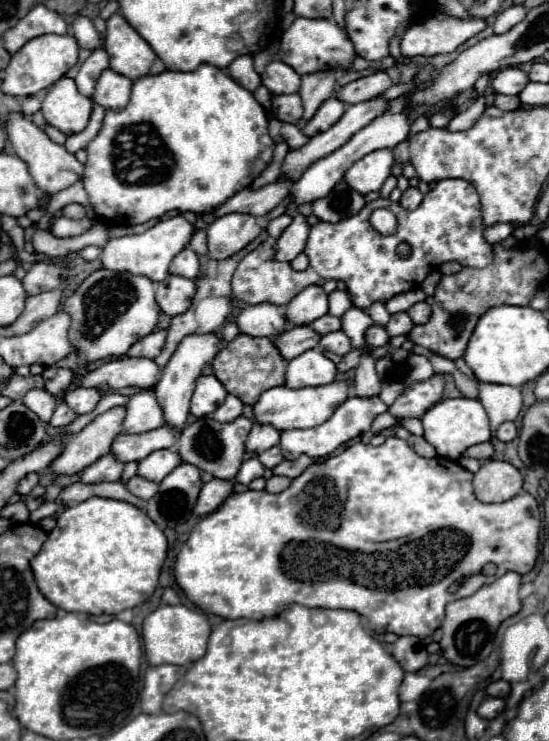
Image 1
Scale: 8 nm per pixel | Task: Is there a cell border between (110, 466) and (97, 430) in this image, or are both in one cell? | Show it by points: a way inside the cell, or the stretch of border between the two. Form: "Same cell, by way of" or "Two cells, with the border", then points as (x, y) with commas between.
Two cells, with the border (82, 472), (87, 466), (96, 462), (102, 455), (105, 455), (106, 451), (111, 451)

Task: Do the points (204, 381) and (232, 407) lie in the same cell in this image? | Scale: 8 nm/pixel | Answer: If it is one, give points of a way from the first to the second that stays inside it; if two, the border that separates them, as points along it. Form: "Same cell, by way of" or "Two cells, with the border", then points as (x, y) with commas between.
Two cells, with the border (212, 415), (212, 413), (214, 413), (215, 410), (217, 410), (217, 408), (219, 408), (219, 406), (223, 404), (223, 402), (225, 402), (228, 393)

